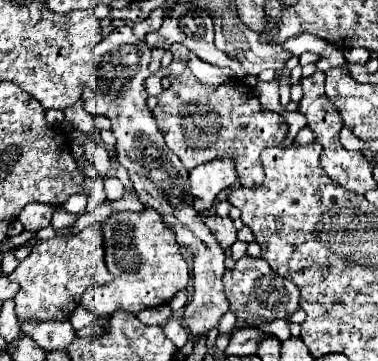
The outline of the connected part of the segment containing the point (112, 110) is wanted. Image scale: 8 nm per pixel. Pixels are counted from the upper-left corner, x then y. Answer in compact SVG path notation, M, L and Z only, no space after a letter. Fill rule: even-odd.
M118 27L96 45L94 53L100 55L96 63L98 113L108 115L112 119L112 133L118 139L116 141L118 161L128 169L138 199L156 209L164 217L164 223L172 227L172 231L176 233L178 245L184 245L194 253L192 263L194 295L184 309L184 321L196 345L198 339L202 335L208 335L208 331L212 331L218 325L220 317L228 311L228 301L224 297L222 287L226 255L220 249L220 245L216 245L214 235L202 223L202 217L192 209L188 171L182 167L182 161L168 149L160 129L156 127L156 121L152 119L150 109L146 109L148 95L144 91L144 81L150 77L148 69L150 47L144 41L140 41L130 27Z

